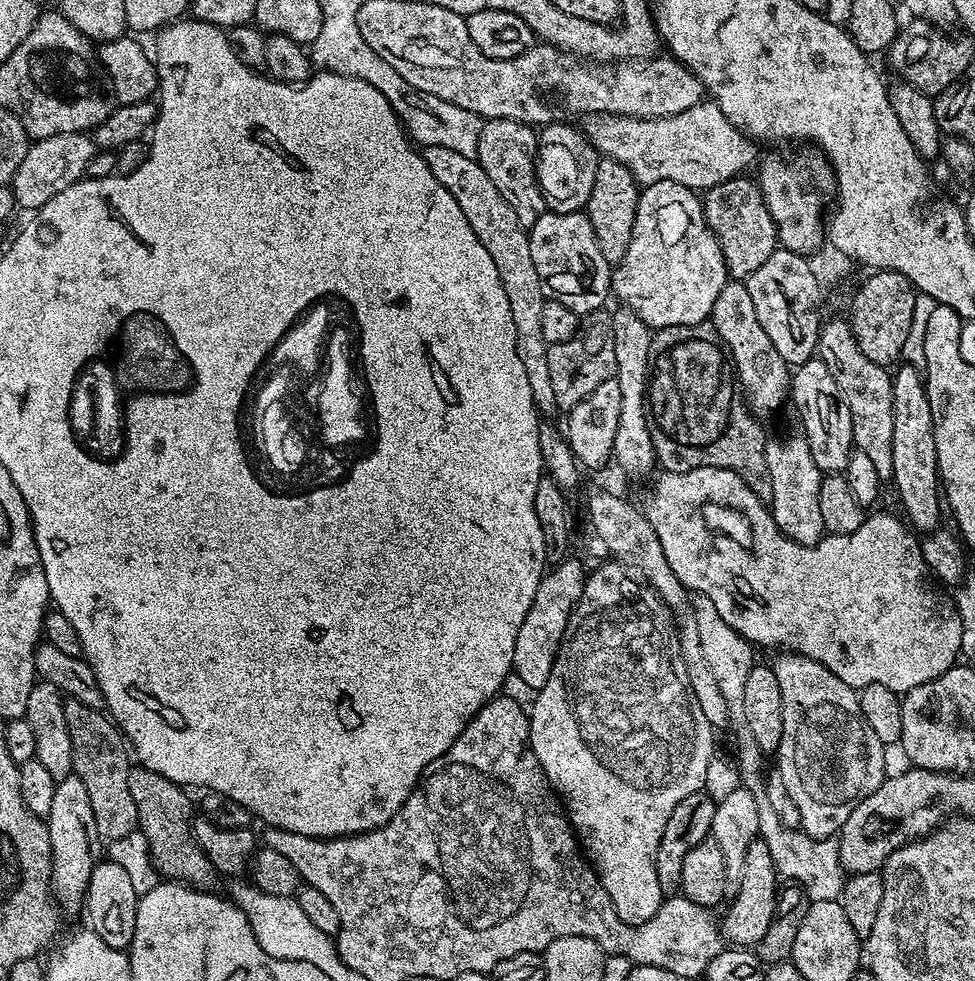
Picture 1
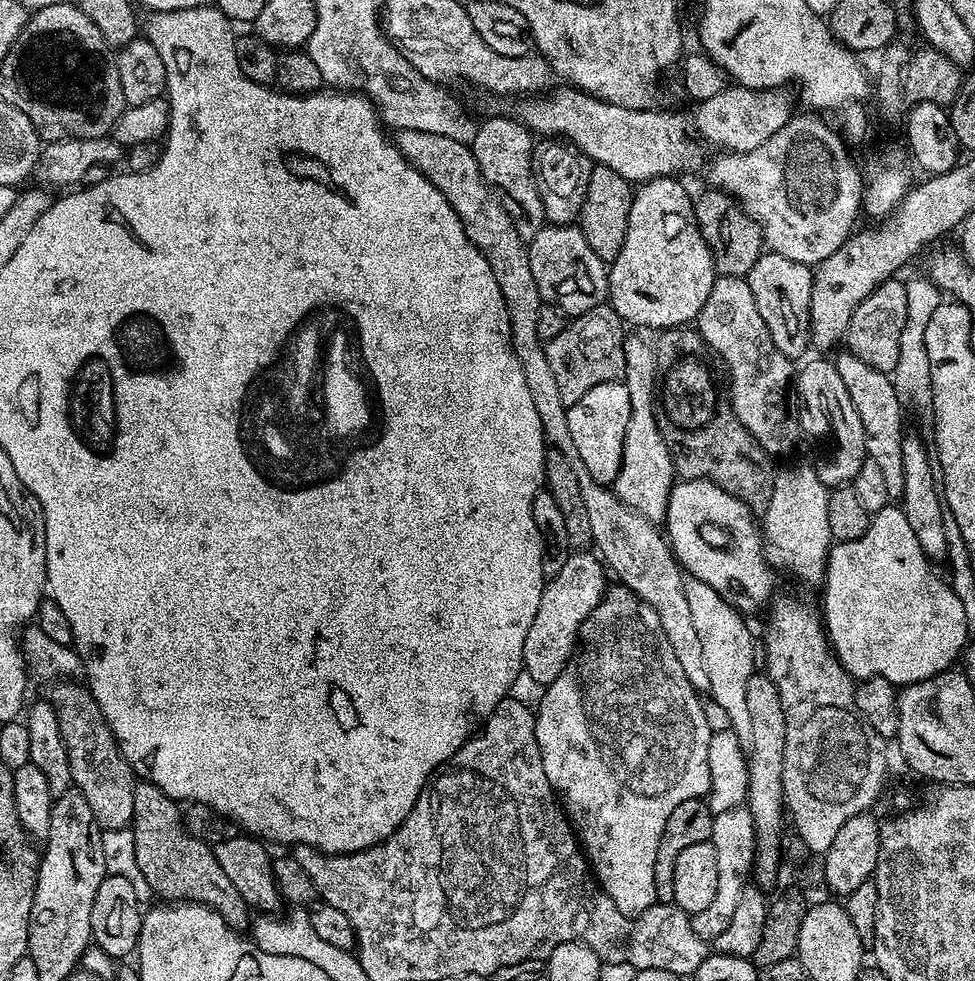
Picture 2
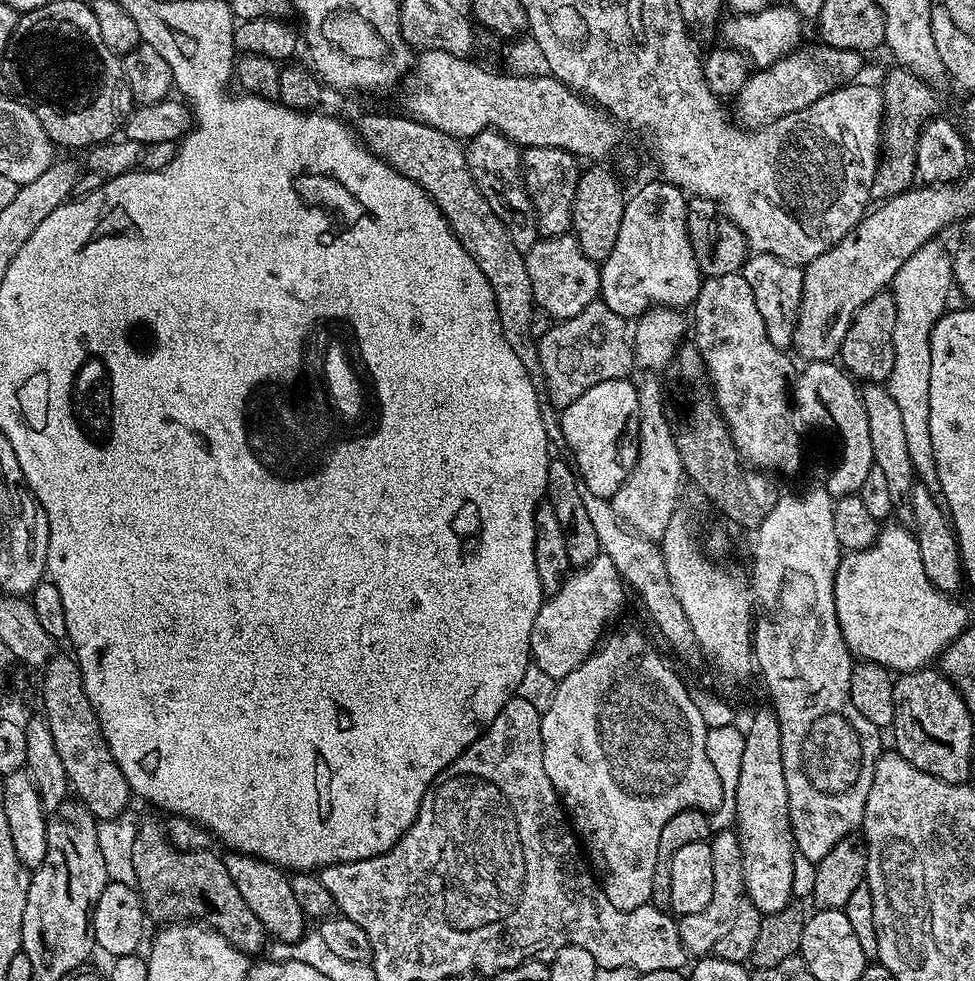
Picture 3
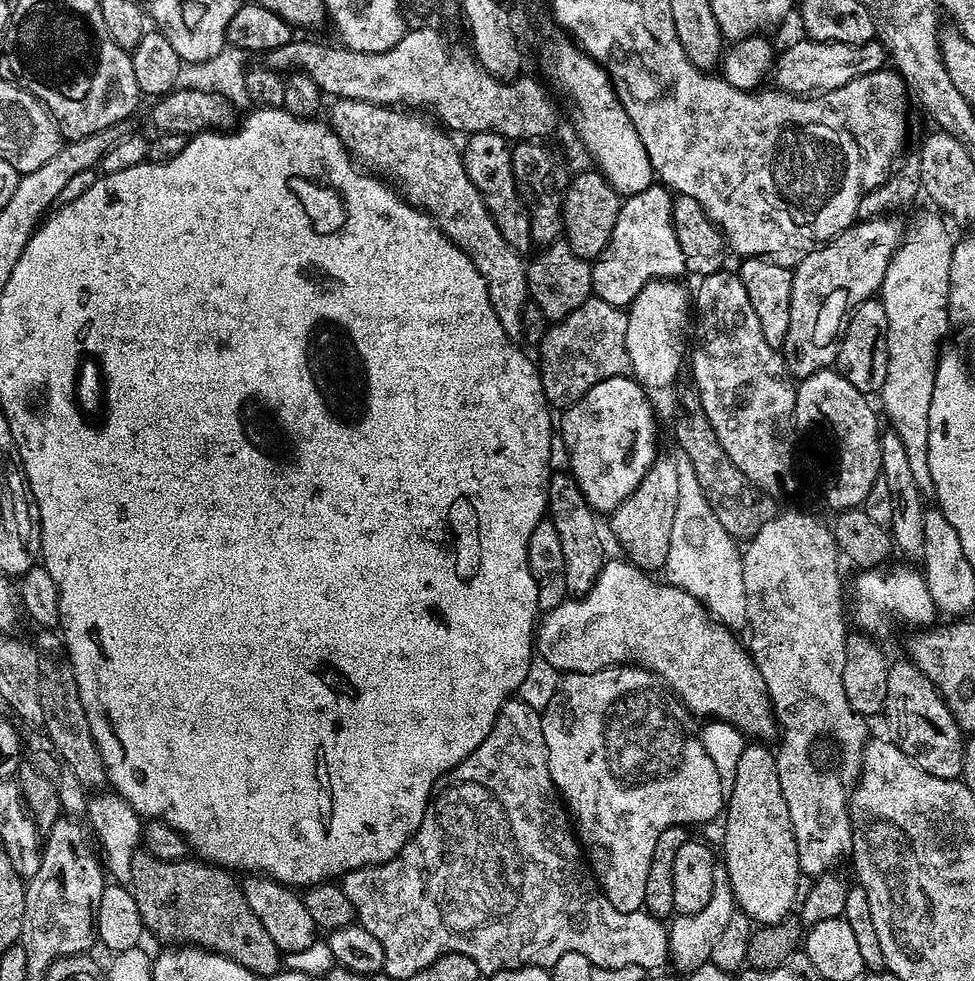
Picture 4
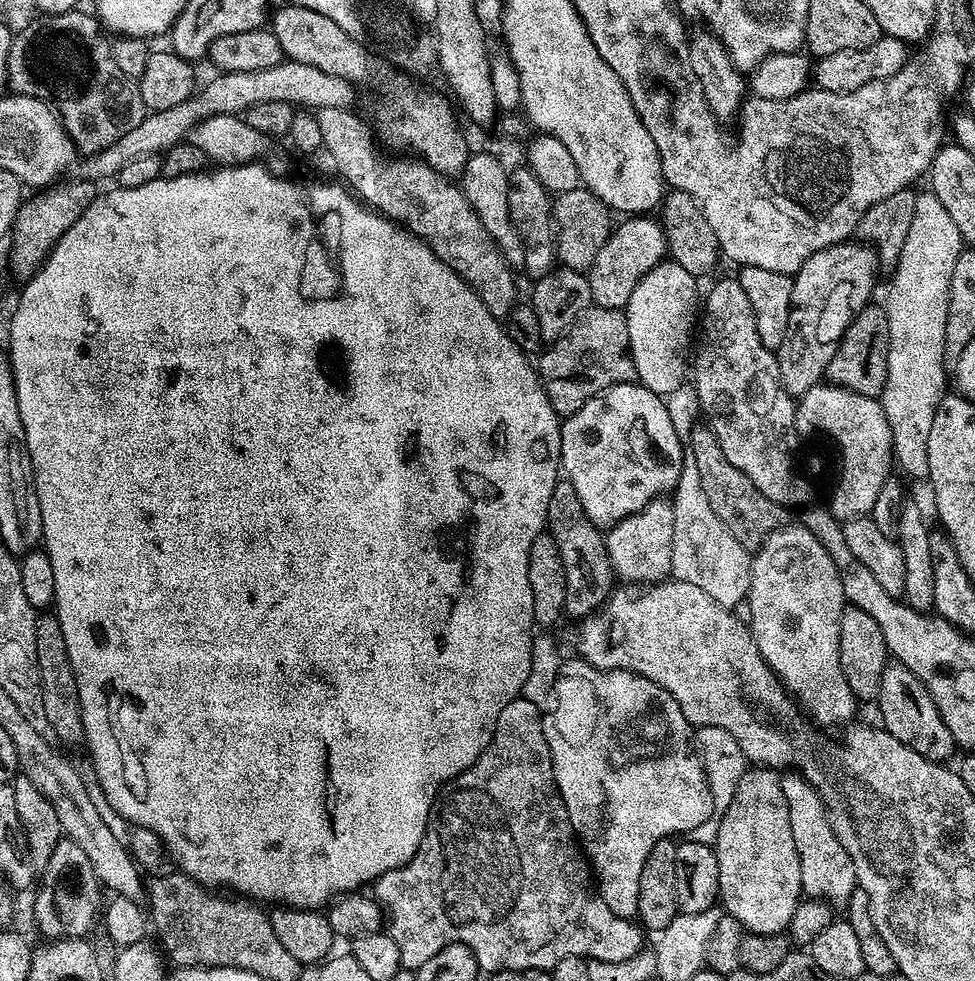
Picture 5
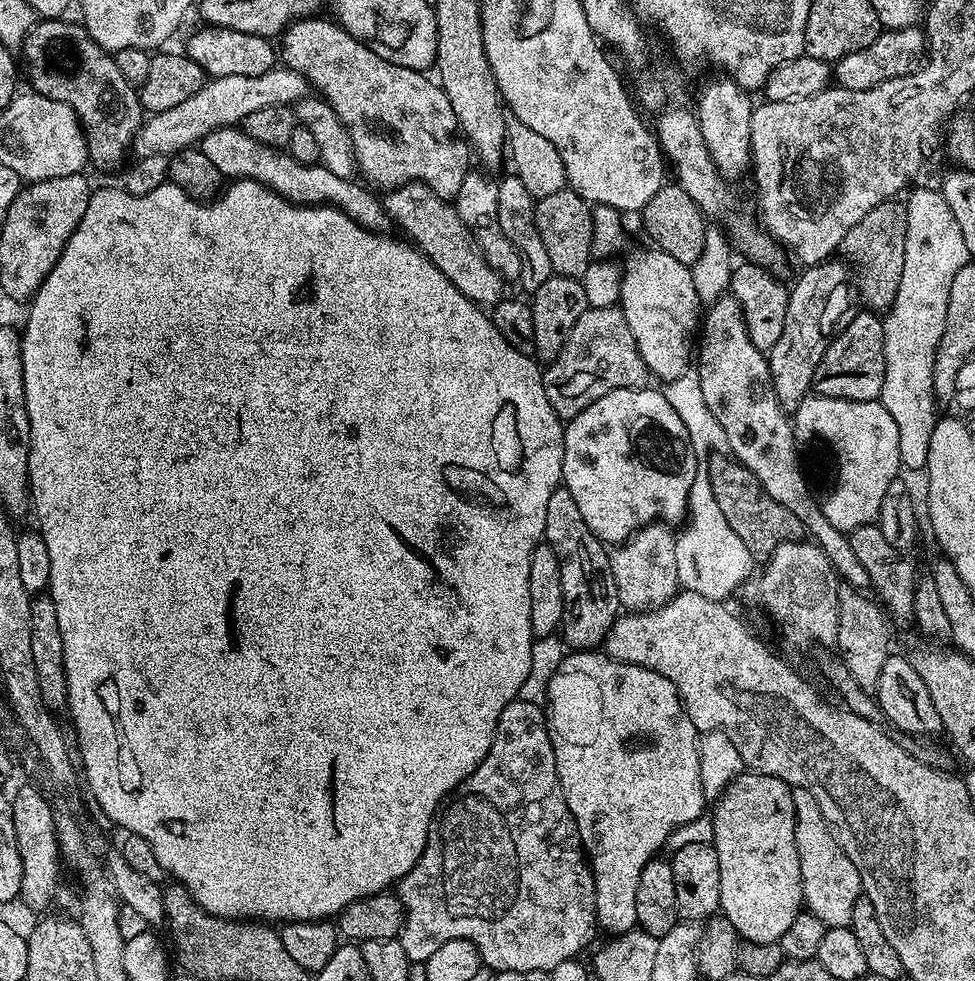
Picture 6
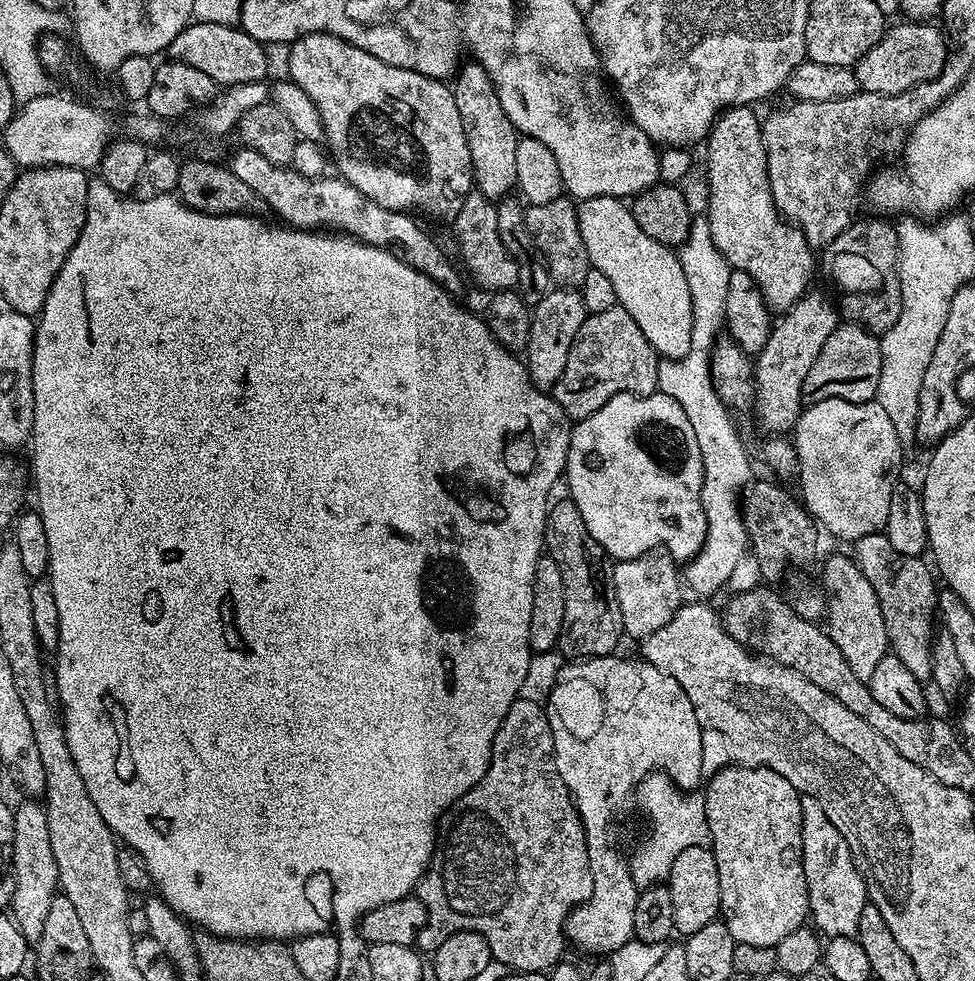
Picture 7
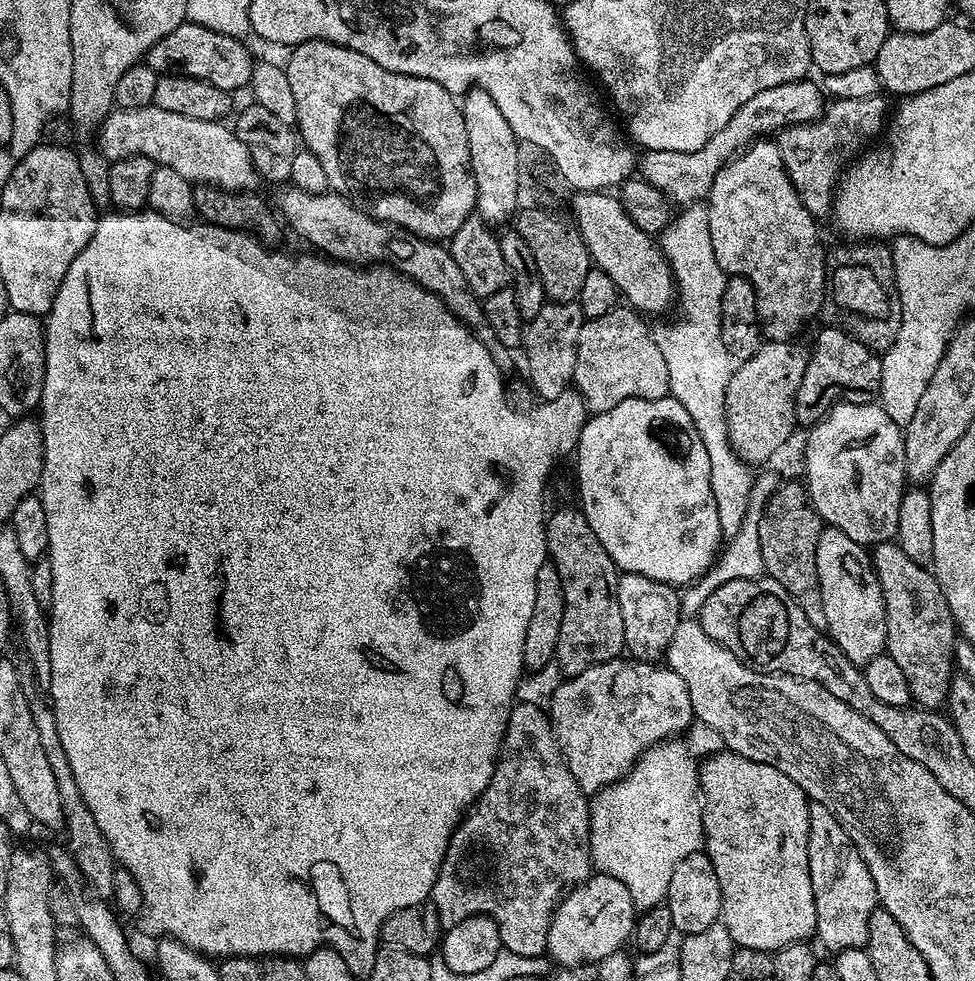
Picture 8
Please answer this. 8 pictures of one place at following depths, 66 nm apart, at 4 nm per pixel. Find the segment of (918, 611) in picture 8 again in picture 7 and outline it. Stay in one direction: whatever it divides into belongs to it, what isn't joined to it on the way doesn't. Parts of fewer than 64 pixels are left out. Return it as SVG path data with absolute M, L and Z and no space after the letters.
M883 532L866 534L866 538L858 538L854 541L854 559L856 564L866 574L866 582L874 586L874 594L878 594L878 602L882 606L882 622L886 622L886 634L888 635L888 646L891 655L898 657L902 666L914 674L914 678L921 682L928 682L932 679L932 641L934 639L934 627L932 619L938 616L938 585L937 577L933 569L928 568L919 556L907 556L898 554L894 546L890 546L890 538L886 538Z

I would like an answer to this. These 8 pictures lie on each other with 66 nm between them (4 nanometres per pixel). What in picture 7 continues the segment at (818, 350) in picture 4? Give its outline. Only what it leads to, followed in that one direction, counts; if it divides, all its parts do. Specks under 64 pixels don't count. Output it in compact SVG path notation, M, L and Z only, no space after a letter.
M809 290L803 298L788 309L775 321L772 333L768 335L766 346L758 353L754 360L754 409L756 408L756 420L768 432L772 434L788 434L796 427L796 419L799 418L802 405L805 403L802 394L802 382L806 382L806 374L810 374L810 366L814 366L814 358L822 351L822 345L826 338L836 329L838 317L836 308L828 301L824 292Z

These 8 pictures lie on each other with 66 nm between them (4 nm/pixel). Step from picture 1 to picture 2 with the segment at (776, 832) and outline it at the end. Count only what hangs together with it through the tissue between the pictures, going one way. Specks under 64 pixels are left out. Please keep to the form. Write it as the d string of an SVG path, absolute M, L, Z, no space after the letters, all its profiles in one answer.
M688 578L684 581L684 590L695 631L698 633L699 641L702 642L703 661L710 677L707 693L724 711L725 718L729 720L727 723L731 730L736 732L741 747L748 750L751 746L752 725L746 707L746 684L757 667L755 664L758 664L757 641L756 644L752 641L752 632L744 621L747 619L737 608L727 604L722 594L714 590L714 586L706 586L706 582Z

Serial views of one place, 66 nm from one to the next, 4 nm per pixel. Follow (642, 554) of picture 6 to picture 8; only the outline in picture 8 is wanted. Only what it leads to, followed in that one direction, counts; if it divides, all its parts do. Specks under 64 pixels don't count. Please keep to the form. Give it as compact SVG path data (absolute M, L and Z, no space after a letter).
M633 572L623 573L617 579L616 593L618 610L622 610L624 647L635 659L652 662L665 655L668 642L682 619L680 596L676 592L679 591L671 584Z

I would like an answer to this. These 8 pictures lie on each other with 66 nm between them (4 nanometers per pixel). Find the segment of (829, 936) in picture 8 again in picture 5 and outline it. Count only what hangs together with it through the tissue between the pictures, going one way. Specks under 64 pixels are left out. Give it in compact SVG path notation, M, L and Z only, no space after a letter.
M795 770L785 771L780 781L782 794L786 794L786 806L790 810L790 834L794 834L794 846L798 850L803 895L833 906L847 905L850 894L858 887L854 862L834 834L823 798L815 786Z

